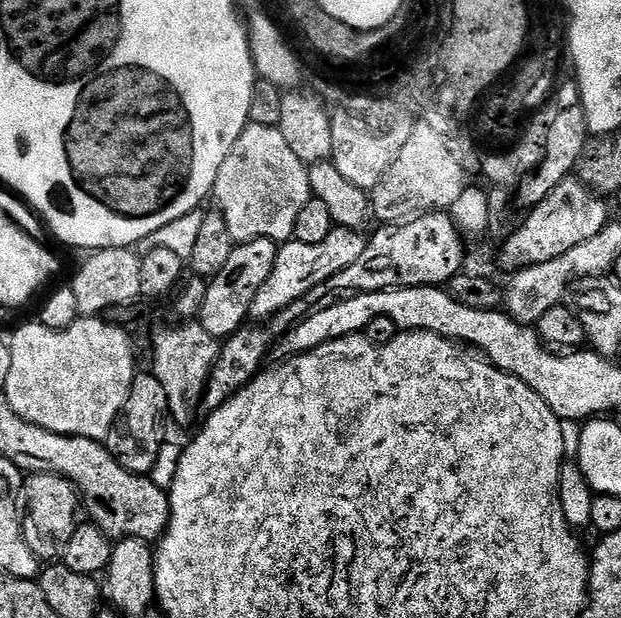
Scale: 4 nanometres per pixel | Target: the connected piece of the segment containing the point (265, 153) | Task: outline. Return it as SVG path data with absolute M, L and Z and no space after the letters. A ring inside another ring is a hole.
M247 124L236 138L236 146L228 150L212 193L217 211L228 222L228 234L235 244L268 238L286 242L296 230L296 218L312 198L310 168L288 147L278 127Z

